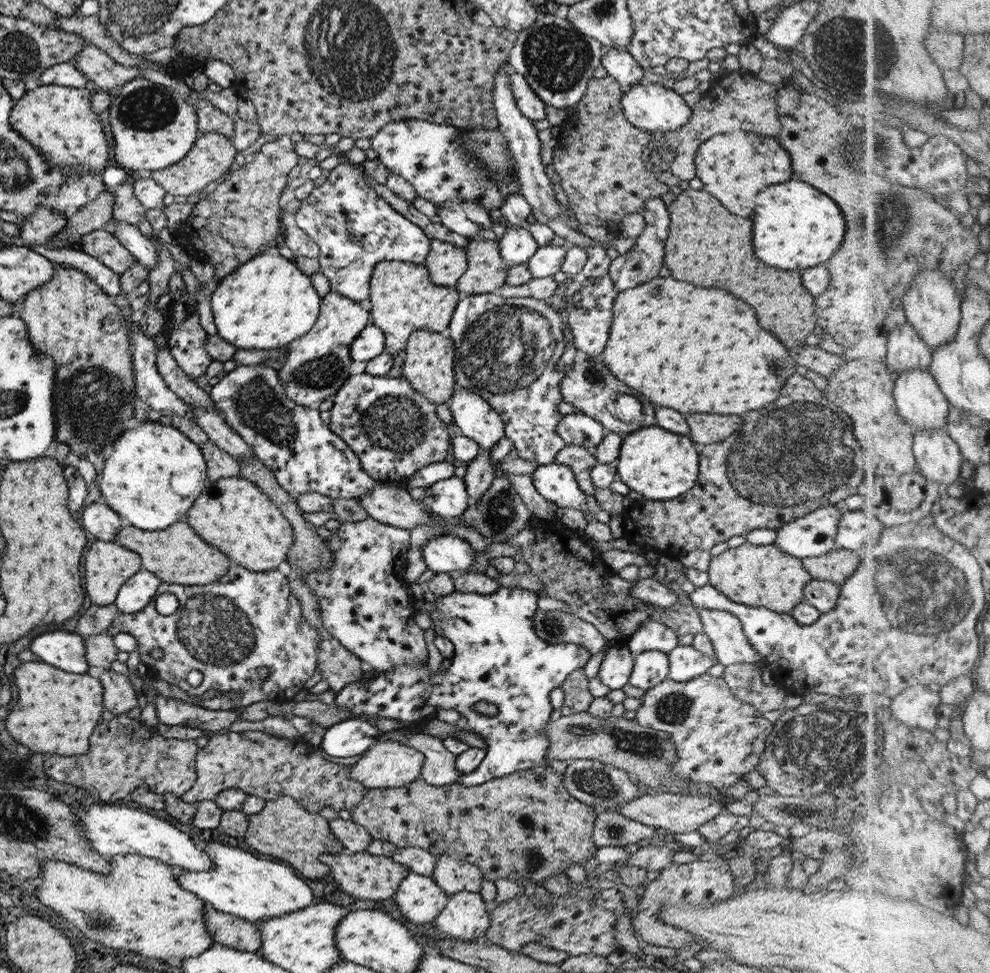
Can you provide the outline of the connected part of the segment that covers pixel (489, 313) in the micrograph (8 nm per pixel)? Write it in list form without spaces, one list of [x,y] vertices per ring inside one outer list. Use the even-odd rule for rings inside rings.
[[[487,293],[469,296],[466,301],[457,301],[453,314],[451,315],[446,332],[448,337],[453,341],[453,372],[454,372],[454,388],[466,388],[467,391],[474,392],[480,396],[489,406],[497,412],[504,424],[504,435],[512,442],[518,457],[535,464],[551,464],[554,462],[554,456],[564,447],[564,442],[557,436],[555,432],[556,424],[561,418],[561,413],[557,411],[557,404],[562,401],[560,395],[559,381],[564,375],[564,370],[554,371],[555,364],[558,363],[563,350],[565,350],[562,323],[559,314],[551,307],[547,306],[544,301],[535,300],[533,298],[501,298],[497,293]]]

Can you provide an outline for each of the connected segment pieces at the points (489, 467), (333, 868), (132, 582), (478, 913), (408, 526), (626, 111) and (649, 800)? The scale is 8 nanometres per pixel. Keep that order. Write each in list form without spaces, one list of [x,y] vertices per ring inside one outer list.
[[[490,449],[480,450],[475,458],[469,461],[462,479],[470,502],[479,502],[481,494],[490,487],[497,473],[496,465],[490,460]]]
[[[366,850],[361,852],[346,852],[322,854],[320,861],[330,868],[331,880],[341,886],[341,890],[349,896],[361,900],[385,900],[394,896],[398,884],[405,878],[410,870],[402,864],[393,862],[389,856],[375,856]]]
[[[140,568],[119,588],[113,604],[121,613],[134,613],[153,601],[160,580],[152,572]]]
[[[453,893],[432,920],[433,932],[454,940],[475,941],[489,928],[485,903],[479,893]]]
[[[376,486],[357,498],[357,502],[373,520],[395,528],[410,531],[416,524],[439,525],[435,513],[395,486]]]
[[[645,80],[631,85],[619,99],[623,116],[635,127],[648,132],[649,135],[660,135],[668,130],[678,129],[691,116],[690,108],[685,105],[682,96],[673,89],[667,89],[661,83],[648,83]]]
[[[649,792],[632,798],[629,802],[617,807],[616,811],[629,820],[654,826],[665,831],[668,835],[677,835],[693,832],[700,824],[717,816],[723,806],[719,801],[697,794],[677,794],[671,792]]]

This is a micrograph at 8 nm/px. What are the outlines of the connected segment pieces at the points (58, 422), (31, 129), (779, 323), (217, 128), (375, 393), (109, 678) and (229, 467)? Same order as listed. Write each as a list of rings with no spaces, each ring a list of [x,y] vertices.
[[[53,263],[53,268],[51,280],[24,296],[20,319],[26,326],[33,351],[43,361],[48,359],[55,371],[52,394],[54,441],[67,445],[71,460],[89,456],[91,452],[101,452],[103,446],[108,450],[111,442],[126,430],[121,420],[133,417],[133,410],[137,408],[133,403],[134,396],[130,395],[134,394],[135,388],[134,370],[129,352],[131,342],[127,337],[128,321],[113,305],[111,296],[105,295],[85,272],[66,264]]]
[[[35,84],[28,86],[25,94],[14,101],[8,121],[10,127],[17,131],[31,146],[37,149],[44,159],[59,168],[66,168],[79,176],[81,173],[99,173],[106,168],[109,146],[105,141],[103,126],[99,115],[90,107],[91,87],[75,88],[56,84]]]
[[[682,190],[667,207],[669,231],[664,245],[665,266],[675,280],[693,282],[693,286],[715,286],[737,294],[755,310],[761,328],[769,330],[779,342],[799,354],[804,338],[816,326],[814,298],[801,286],[800,272],[781,272],[761,264],[751,250],[751,222],[731,216],[713,196],[703,190]]]
[[[189,91],[191,102],[197,107],[198,132],[214,132],[226,136],[228,139],[233,134],[232,120],[218,108],[215,108],[205,97],[206,92]]]
[[[369,373],[349,375],[336,390],[331,408],[328,410],[328,427],[356,455],[363,472],[373,480],[387,483],[406,483],[406,480],[425,465],[441,462],[449,450],[447,425],[436,415],[436,404],[419,394],[406,378],[373,376]]]
[[[107,669],[99,675],[98,680],[103,688],[102,706],[112,715],[126,714],[137,707],[134,687],[126,675]]]
[[[207,440],[198,445],[206,464],[206,475],[209,481],[230,476],[239,476],[240,463],[223,449]]]

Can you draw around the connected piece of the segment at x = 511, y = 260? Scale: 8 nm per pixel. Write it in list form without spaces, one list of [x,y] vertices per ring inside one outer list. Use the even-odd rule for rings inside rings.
[[[526,226],[508,228],[497,242],[501,259],[509,266],[526,263],[538,248]]]

